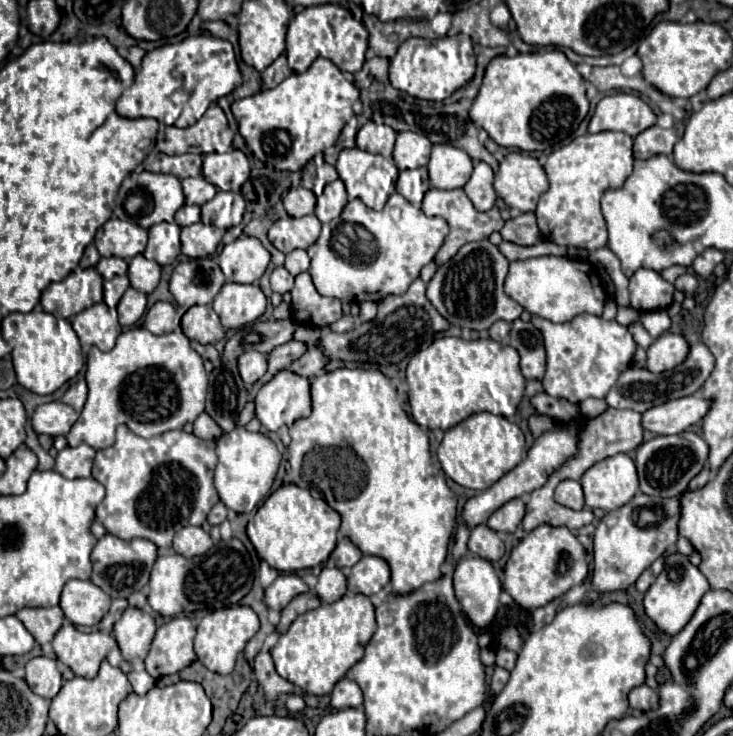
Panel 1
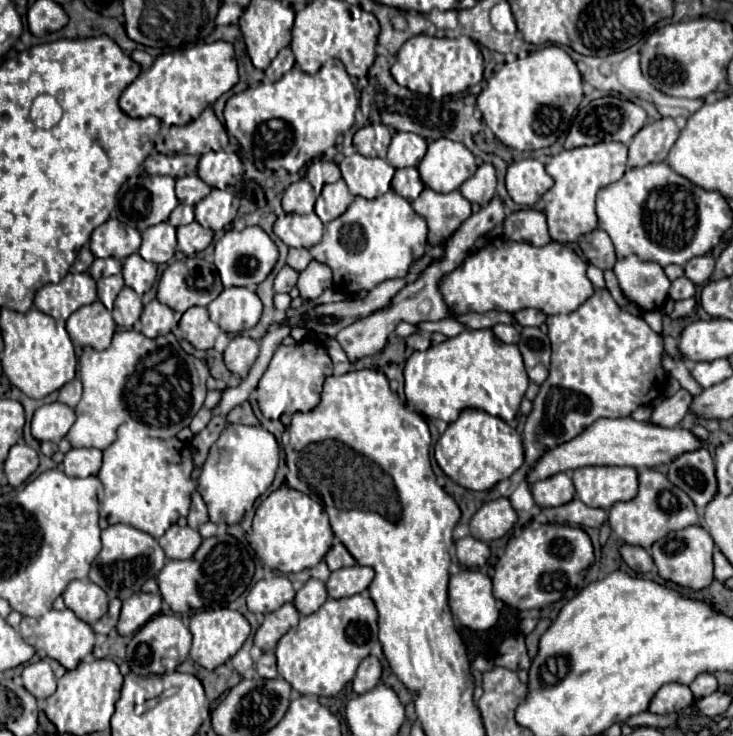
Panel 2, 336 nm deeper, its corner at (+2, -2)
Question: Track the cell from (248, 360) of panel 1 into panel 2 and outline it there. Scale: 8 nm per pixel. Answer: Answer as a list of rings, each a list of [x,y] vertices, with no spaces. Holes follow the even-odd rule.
[[[236,334],[224,350],[224,364],[240,378],[246,378],[256,356],[258,356],[258,342],[252,340],[250,336]]]

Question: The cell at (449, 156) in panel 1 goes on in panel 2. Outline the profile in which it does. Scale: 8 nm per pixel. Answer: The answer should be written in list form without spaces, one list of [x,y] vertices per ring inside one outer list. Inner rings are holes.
[[[448,138],[434,140],[422,158],[418,172],[422,182],[434,192],[458,190],[476,172],[474,154],[462,144]]]

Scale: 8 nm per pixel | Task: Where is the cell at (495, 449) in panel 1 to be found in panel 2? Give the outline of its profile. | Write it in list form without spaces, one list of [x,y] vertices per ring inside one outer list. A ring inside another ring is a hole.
[[[476,408],[464,410],[458,420],[448,424],[446,432],[436,442],[434,456],[444,474],[468,490],[492,490],[524,464],[520,434],[502,418]]]

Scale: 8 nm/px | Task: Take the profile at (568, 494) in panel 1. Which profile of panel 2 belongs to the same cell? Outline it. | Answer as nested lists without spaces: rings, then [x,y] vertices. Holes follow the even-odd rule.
[[[558,472],[550,478],[538,480],[530,486],[534,502],[538,506],[562,506],[574,498],[574,484],[566,472]]]

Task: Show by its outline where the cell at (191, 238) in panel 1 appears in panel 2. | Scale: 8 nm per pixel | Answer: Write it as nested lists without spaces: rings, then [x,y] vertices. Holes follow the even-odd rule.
[[[198,222],[178,228],[178,250],[186,256],[194,256],[212,242],[212,230],[202,228]]]

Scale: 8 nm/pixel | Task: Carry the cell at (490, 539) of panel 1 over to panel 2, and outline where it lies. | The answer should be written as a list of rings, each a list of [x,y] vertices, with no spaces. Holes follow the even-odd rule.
[[[472,536],[456,540],[456,558],[462,566],[466,566],[466,568],[484,566],[488,556],[490,556],[490,548],[484,542],[480,542]]]

